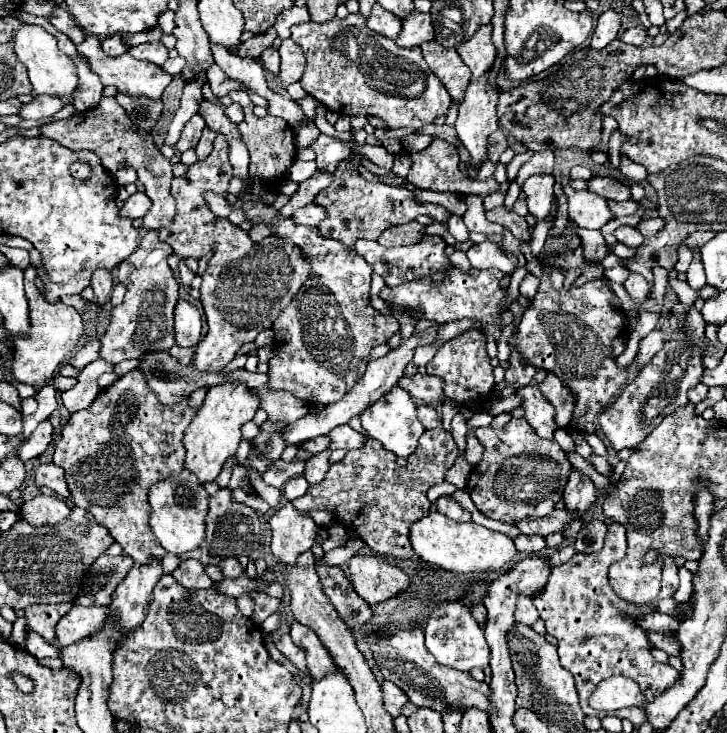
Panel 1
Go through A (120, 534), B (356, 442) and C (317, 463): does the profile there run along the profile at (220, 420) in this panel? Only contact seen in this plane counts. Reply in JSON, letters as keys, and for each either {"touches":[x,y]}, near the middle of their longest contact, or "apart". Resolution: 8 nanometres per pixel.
{"A":{"touches":[182,438]},"B":"apart","C":"apart"}

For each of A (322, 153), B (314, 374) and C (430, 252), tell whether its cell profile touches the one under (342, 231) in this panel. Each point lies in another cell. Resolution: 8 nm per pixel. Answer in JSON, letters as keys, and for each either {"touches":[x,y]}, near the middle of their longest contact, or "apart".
{"A":{"touches":[342,160]},"B":{"touches":[334,238]},"C":{"touches":[364,239]}}

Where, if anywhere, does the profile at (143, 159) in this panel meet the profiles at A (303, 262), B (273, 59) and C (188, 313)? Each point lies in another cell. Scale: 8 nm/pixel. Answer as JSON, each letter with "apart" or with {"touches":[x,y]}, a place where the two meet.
{"A":{"touches":[175,202]},"B":"apart","C":"apart"}

